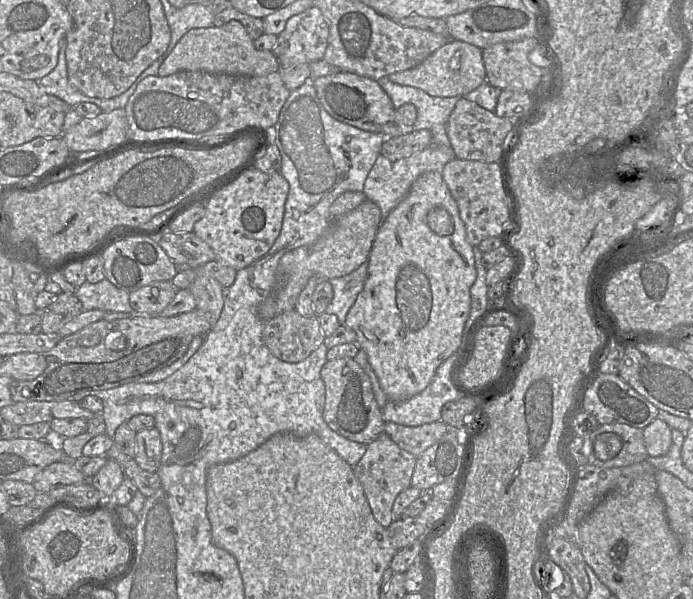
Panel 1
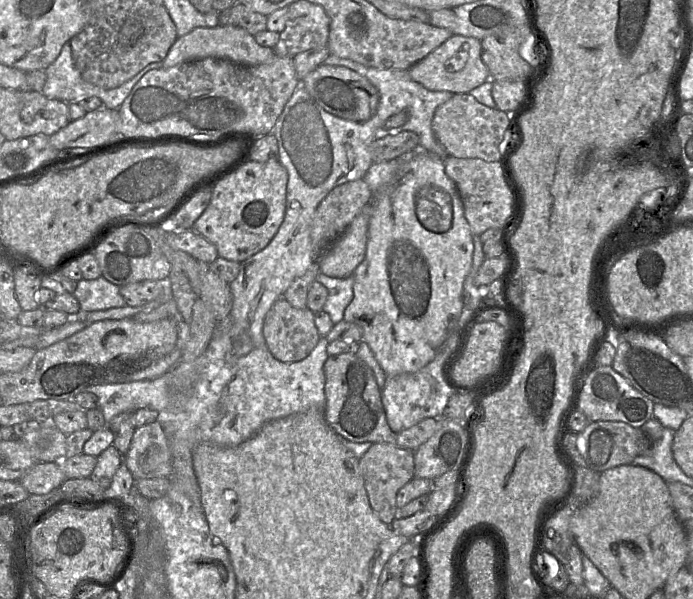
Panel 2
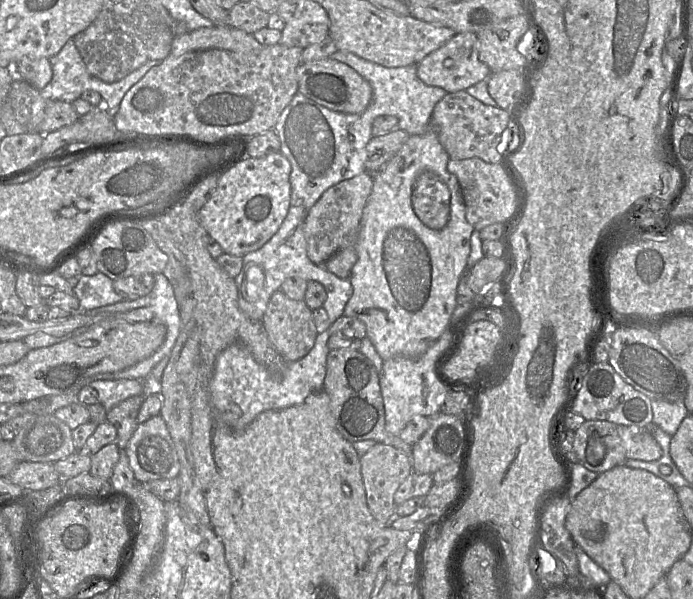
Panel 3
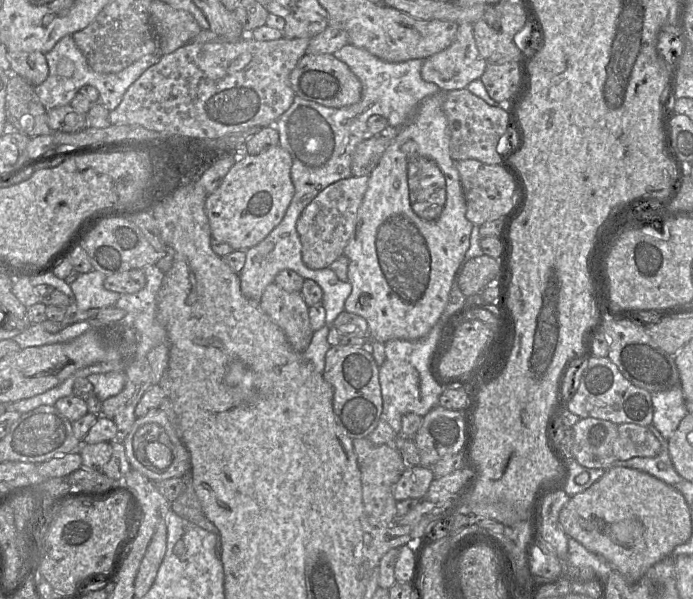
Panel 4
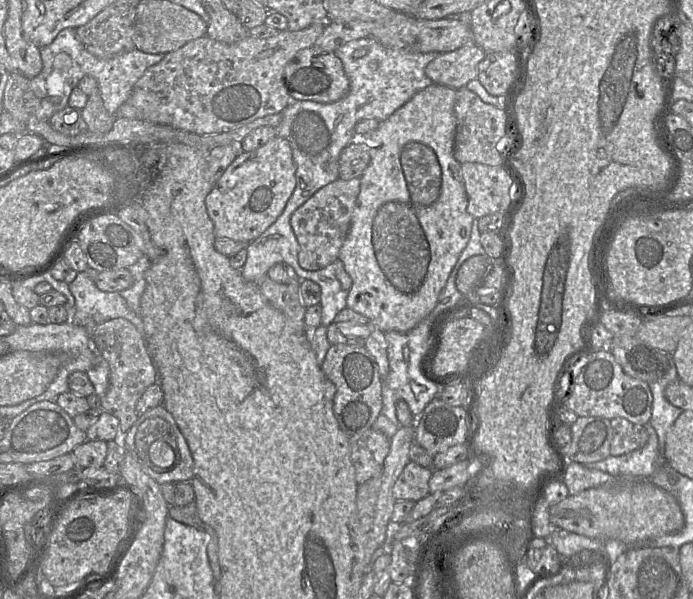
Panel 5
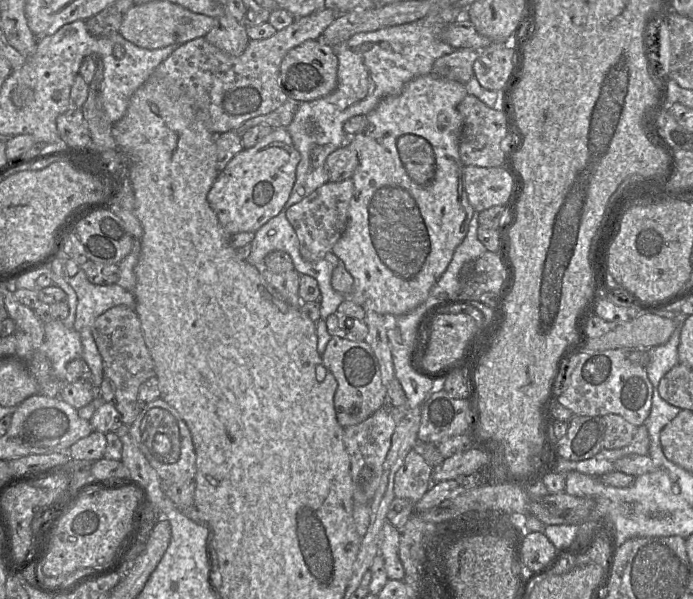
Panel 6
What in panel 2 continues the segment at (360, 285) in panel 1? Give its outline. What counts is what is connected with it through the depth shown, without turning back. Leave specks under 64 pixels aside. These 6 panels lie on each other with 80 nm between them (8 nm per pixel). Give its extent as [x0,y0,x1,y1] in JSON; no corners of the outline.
[316,272,353,324]

